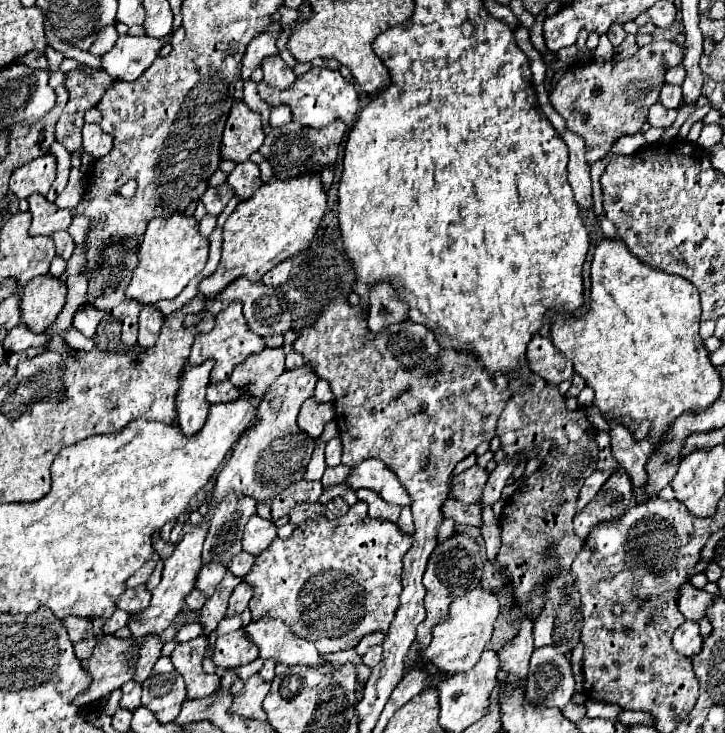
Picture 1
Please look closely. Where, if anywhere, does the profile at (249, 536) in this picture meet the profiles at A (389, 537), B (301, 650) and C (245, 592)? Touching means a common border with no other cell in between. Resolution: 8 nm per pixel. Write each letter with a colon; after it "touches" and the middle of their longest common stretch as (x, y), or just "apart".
A: touches (267, 546)
B: apart
C: apart

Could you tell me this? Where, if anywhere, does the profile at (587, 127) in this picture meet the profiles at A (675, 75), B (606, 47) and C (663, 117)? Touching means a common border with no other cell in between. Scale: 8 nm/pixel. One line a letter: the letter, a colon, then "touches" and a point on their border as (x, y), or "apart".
A: touches (668, 69)
B: touches (601, 64)
C: touches (648, 110)

